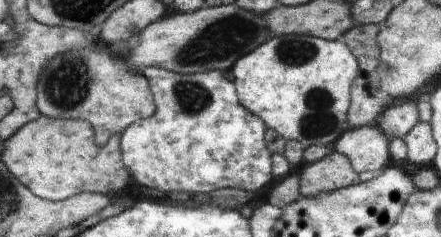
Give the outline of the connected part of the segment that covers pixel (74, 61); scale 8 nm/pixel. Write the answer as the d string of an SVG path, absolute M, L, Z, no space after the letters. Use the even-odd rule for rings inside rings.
M92 48L61 53L43 67L38 81L38 108L42 116L52 119L74 117L92 123L96 127L96 139L104 145L112 135L122 133L142 117L150 118L157 110L144 74L127 67L121 56Z

